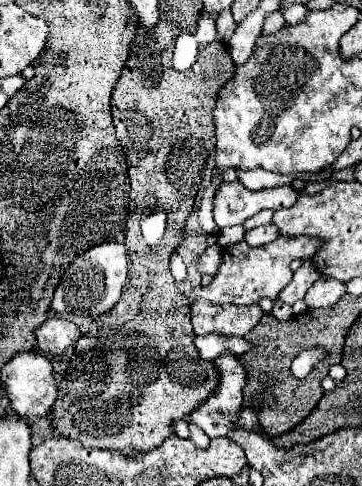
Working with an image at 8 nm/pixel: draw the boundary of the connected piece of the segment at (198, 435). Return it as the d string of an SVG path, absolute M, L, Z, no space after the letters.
M189 426L189 440L197 446L197 448L207 448L209 446L209 438L207 438L207 434L201 430L201 428L197 428L197 426Z

